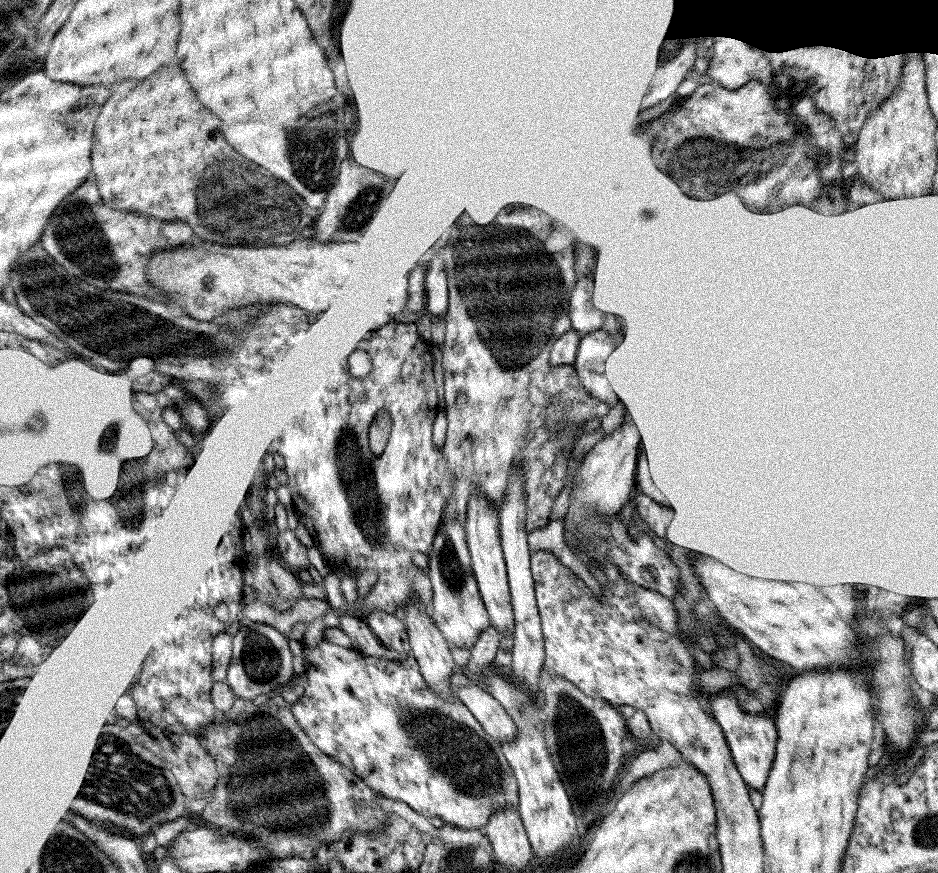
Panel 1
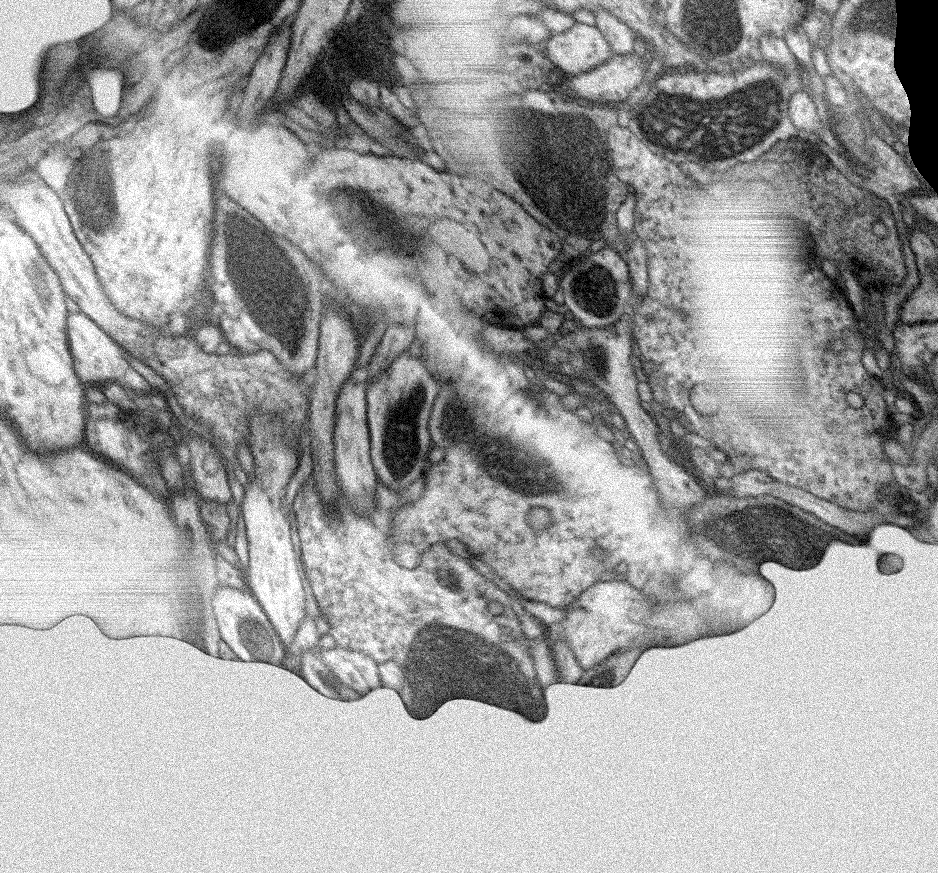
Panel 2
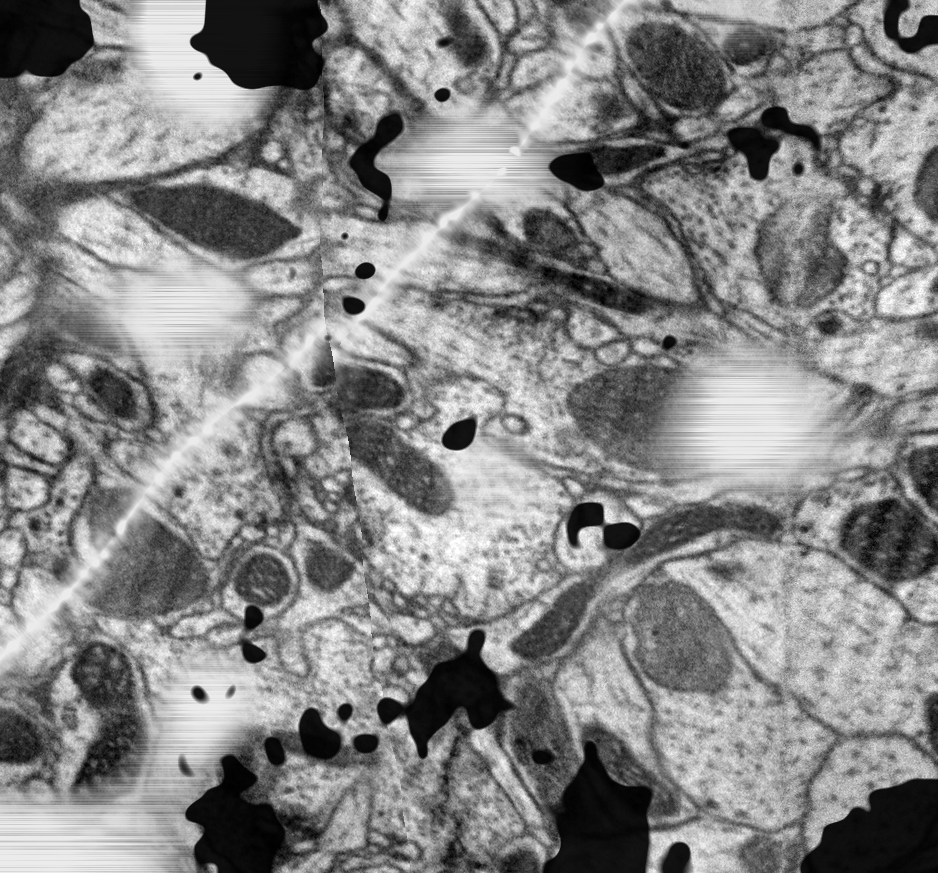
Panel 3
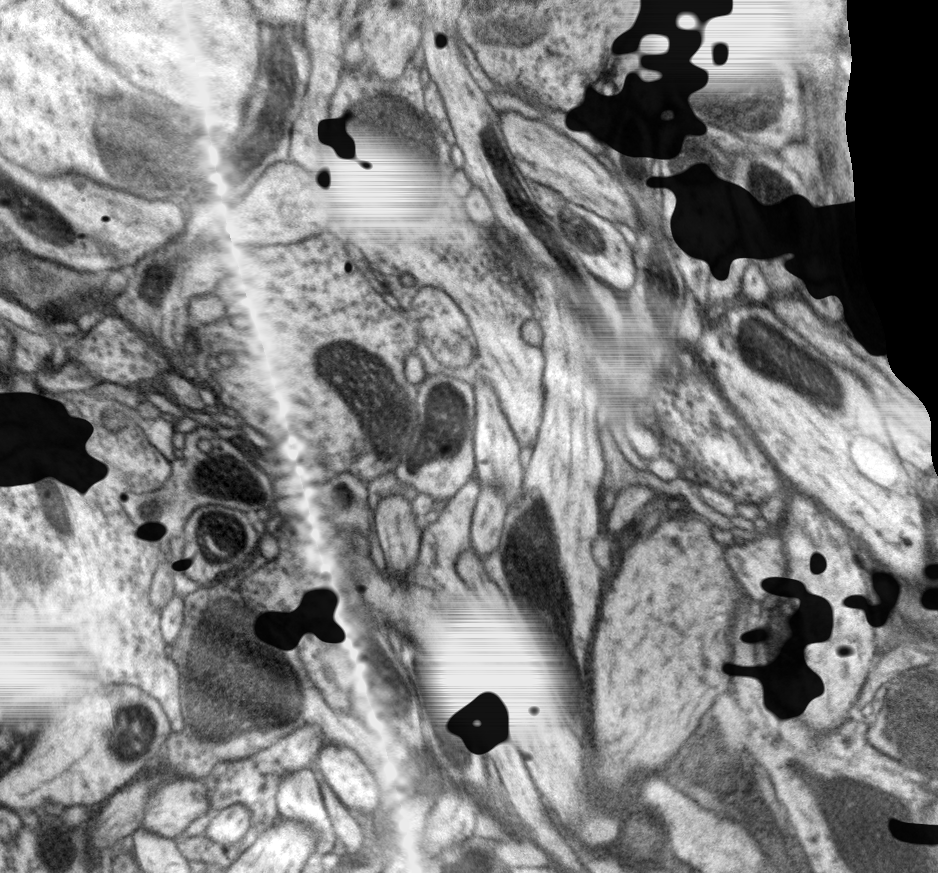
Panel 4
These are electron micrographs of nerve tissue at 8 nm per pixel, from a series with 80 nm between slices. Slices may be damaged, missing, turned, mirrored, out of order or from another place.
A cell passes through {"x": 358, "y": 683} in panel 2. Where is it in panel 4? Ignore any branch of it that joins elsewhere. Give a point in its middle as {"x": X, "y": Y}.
{"x": 477, "y": 208}

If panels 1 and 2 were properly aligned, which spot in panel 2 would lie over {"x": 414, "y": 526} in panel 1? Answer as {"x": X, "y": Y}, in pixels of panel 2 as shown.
{"x": 454, "y": 477}

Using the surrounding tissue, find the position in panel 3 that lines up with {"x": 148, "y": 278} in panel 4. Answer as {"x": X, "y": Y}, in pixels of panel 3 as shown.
{"x": 543, "y": 649}

